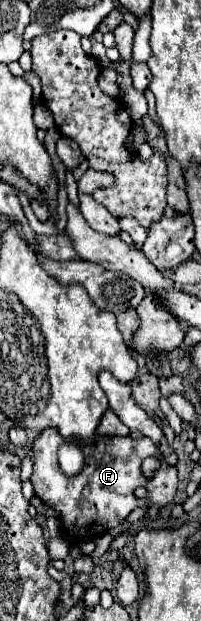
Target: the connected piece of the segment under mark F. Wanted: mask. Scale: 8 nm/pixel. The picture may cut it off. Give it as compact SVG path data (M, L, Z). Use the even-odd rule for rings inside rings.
M42 430L32 442L32 454L34 454L34 472L32 472L32 486L34 494L50 508L54 508L60 516L60 522L66 530L66 534L72 538L70 544L84 542L86 538L100 536L108 530L114 530L120 522L128 518L128 514L138 508L138 506L154 506L158 504L160 508L174 502L176 496L176 486L178 486L178 476L176 468L170 466L160 448L150 442L150 438L140 438L132 440L130 436L118 438L118 436L94 436L94 446L84 446L84 456L86 456L86 468L78 476L66 476L60 472L58 466L58 442L62 442L62 436L58 430ZM154 456L162 464L158 472L154 474L152 480L146 480L142 476L142 460ZM142 486L148 490L146 498L136 498L132 492Z

